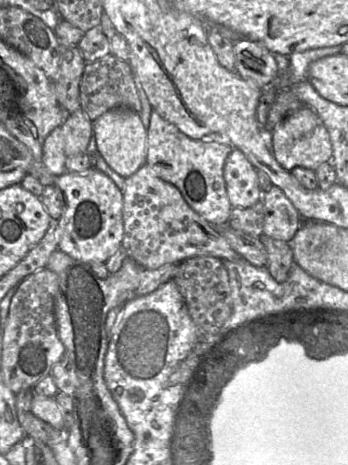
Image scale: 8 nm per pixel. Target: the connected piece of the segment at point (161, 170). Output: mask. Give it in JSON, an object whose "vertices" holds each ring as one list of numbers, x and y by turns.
{"vertices":[[152,110,147,128,146,164,156,176,179,189,187,204,215,227,227,225,232,205,224,181,225,161,234,149,228,138,208,135,212,141,194,140]]}

